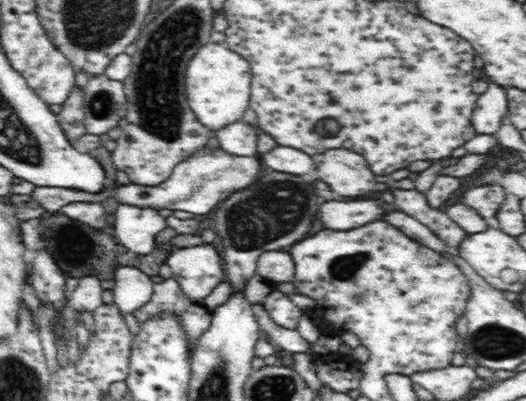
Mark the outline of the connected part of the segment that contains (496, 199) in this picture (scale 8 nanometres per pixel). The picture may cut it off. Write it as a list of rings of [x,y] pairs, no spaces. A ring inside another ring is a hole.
[[[499,184],[475,186],[463,193],[463,203],[472,207],[480,217],[494,219],[499,206],[506,198],[505,188]]]

